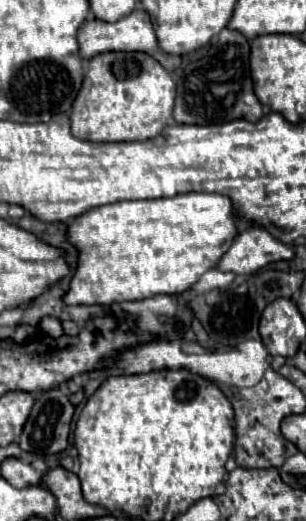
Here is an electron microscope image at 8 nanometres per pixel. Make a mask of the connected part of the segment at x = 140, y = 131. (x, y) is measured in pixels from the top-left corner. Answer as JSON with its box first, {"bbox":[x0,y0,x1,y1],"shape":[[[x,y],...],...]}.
{"bbox":[72,52,176,142],"shape":[[[106,52],[88,62],[82,88],[72,104],[72,134],[90,142],[142,142],[158,136],[168,124],[174,108],[176,86],[166,68],[144,52]]]}

